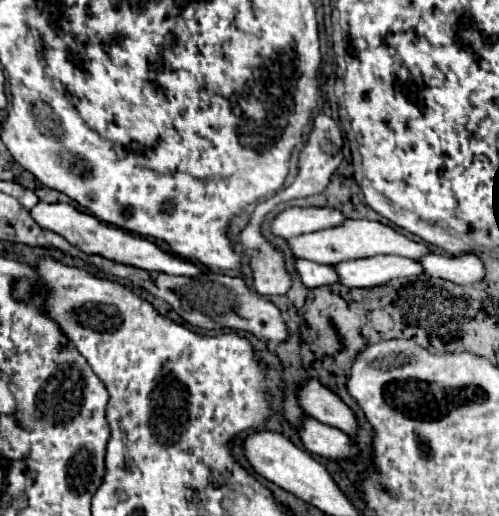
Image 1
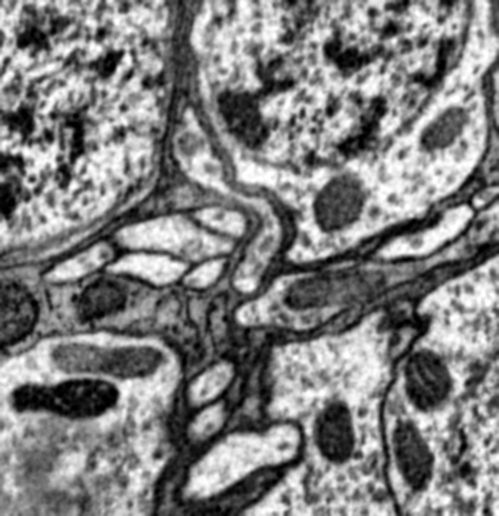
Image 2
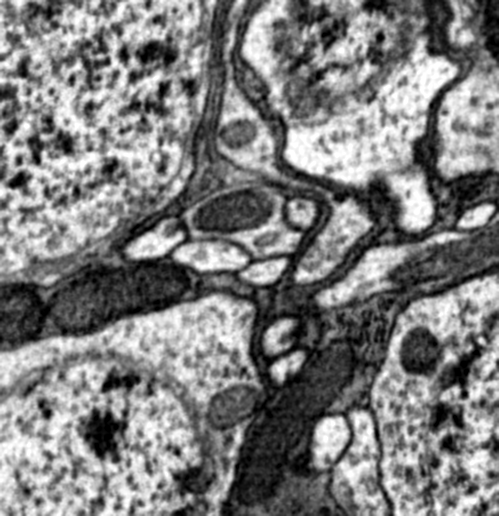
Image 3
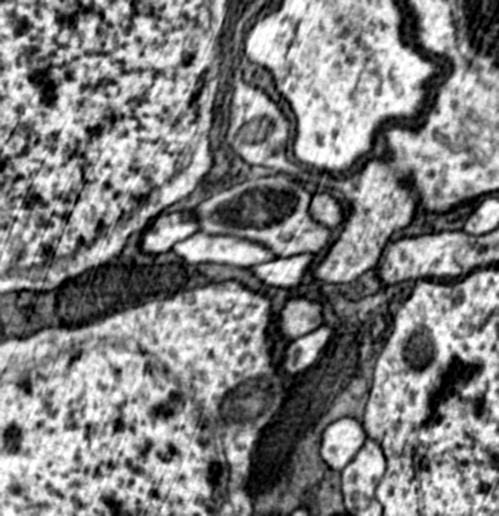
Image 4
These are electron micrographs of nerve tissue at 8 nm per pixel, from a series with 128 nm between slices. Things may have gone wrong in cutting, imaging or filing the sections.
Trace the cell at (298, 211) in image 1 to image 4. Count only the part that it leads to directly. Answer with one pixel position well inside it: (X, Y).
(325, 209)

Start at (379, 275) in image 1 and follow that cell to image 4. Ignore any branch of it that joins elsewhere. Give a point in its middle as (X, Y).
(198, 248)

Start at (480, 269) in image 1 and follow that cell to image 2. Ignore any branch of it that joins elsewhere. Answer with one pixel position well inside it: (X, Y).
(68, 270)

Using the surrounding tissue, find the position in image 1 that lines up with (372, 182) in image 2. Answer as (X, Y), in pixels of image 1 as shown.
(126, 182)

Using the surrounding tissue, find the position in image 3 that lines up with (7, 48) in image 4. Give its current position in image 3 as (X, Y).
(3, 45)

